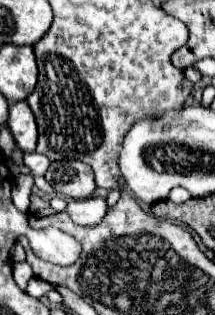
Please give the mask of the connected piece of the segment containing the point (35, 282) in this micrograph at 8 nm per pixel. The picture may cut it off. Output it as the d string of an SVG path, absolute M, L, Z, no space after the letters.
M32 277L32 279L28 281L26 293L28 293L28 295L32 295L32 297L42 297L42 295L44 295L44 293L48 293L50 289L52 289L52 285L50 285L50 283L44 283L42 279Z

